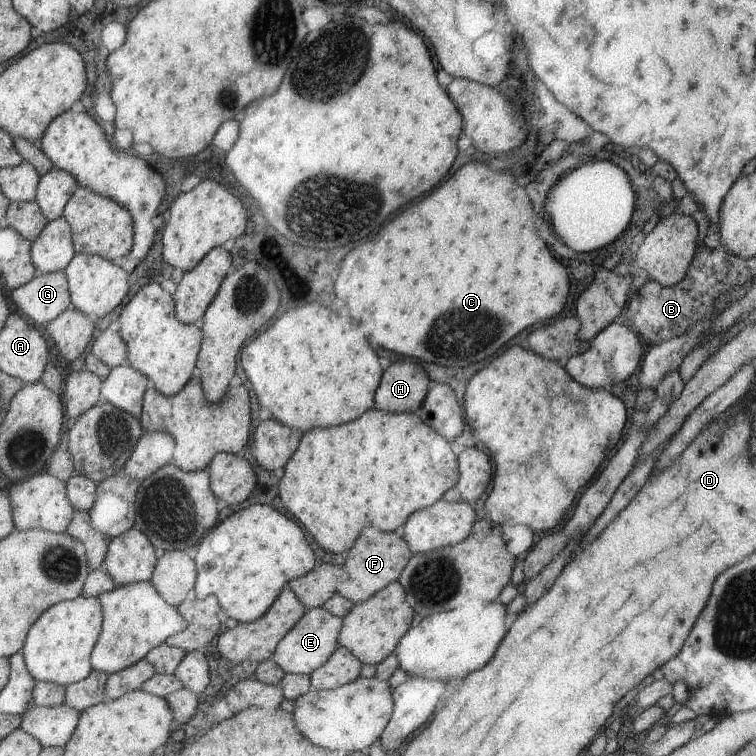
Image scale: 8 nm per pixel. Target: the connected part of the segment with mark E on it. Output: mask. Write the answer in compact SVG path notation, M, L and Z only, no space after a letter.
M322 606L306 609L303 616L285 633L276 644L271 658L284 673L296 675L311 674L321 666L338 647L337 635L342 627L342 619L333 616Z

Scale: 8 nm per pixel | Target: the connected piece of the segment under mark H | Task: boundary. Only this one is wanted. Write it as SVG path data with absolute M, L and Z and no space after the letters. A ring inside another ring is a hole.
M417 362L391 363L374 392L374 408L388 413L415 413L422 406L429 381Z

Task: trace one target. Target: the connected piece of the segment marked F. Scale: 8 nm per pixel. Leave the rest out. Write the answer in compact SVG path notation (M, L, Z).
M373 526L362 528L353 546L345 552L341 567L347 578L335 585L336 592L353 605L363 602L390 582L397 581L411 555L406 542L394 533L384 533Z

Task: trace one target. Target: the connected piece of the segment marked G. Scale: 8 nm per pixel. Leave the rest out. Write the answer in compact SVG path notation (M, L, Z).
M37 273L29 282L11 289L10 298L19 312L42 330L70 303L65 273Z

